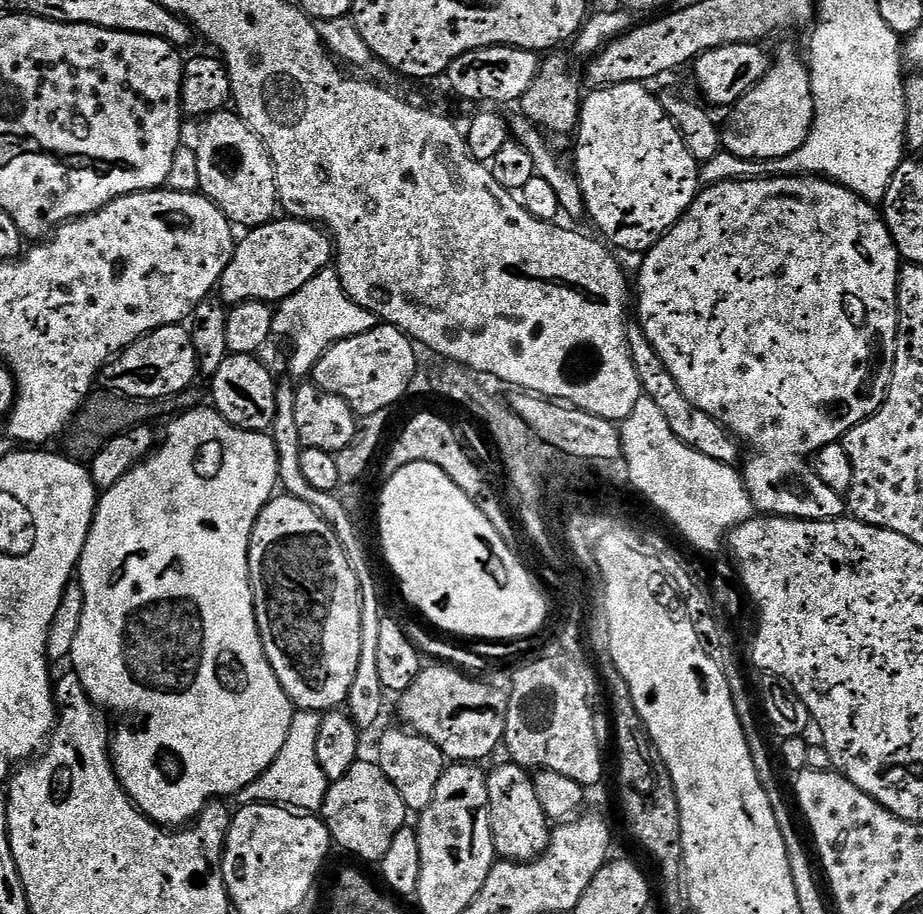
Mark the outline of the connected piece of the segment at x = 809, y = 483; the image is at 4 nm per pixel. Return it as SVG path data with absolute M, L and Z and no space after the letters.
M766 176L763 178L749 178L746 180L737 180L735 178L724 178L721 184L712 184L703 189L697 195L695 202L691 208L684 213L676 225L668 231L664 237L655 244L650 251L643 257L644 265L640 268L640 320L639 327L643 328L646 338L654 346L654 350L658 354L658 358L662 358L662 362L666 362L666 366L670 370L670 374L674 374L674 382L678 382L678 390L682 390L682 394L686 394L686 398L690 398L690 402L694 402L694 406L698 406L698 410L706 410L706 414L710 414L722 425L727 428L733 436L739 438L745 445L753 444L760 453L749 462L745 463L742 468L742 475L745 484L748 485L748 493L752 495L753 507L762 514L774 516L791 516L794 520L837 520L841 519L848 510L845 497L830 487L826 486L816 474L815 467L808 459L820 449L826 447L827 444L835 444L843 441L854 426L858 426L868 417L873 416L878 409L884 405L884 400L888 396L888 386L892 382L892 372L896 369L896 339L900 333L900 306L898 297L900 294L900 269L902 267L902 257L900 251L896 248L896 243L892 240L892 235L888 229L888 223L883 215L878 211L875 203L863 200L858 194L854 194L849 188L842 184L835 184L834 181L827 178L817 178L815 176Z

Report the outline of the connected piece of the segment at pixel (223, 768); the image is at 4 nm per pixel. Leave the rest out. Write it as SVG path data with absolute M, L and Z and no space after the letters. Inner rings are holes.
M209 410L209 412L184 412L180 417L178 416L171 421L173 424L169 426L168 433L164 436L164 441L161 444L159 441L155 451L147 458L141 460L135 468L132 468L126 473L116 485L104 490L99 497L96 513L92 519L88 537L86 538L86 546L82 550L78 565L78 582L84 591L84 609L82 610L82 626L78 626L78 638L74 638L74 646L72 647L70 657L71 667L74 669L76 677L82 682L85 694L92 699L93 705L99 706L101 709L103 709L102 707L109 708L112 712L129 712L132 716L140 716L137 718L136 725L133 728L120 728L113 736L111 733L110 759L112 761L112 769L116 772L116 777L119 778L120 784L126 790L128 797L134 801L137 808L149 820L161 826L187 825L189 822L195 820L200 815L201 810L208 804L219 801L221 798L228 798L224 796L235 797L243 788L250 786L250 782L257 780L270 766L270 762L274 762L274 758L278 758L278 750L282 750L282 742L286 742L286 734L290 734L290 722L292 721L292 713L294 711L292 699L286 694L282 682L278 682L278 678L266 658L266 650L264 649L264 643L260 637L258 622L256 621L254 598L252 597L252 583L248 577L248 547L250 546L250 538L256 525L256 519L261 510L267 506L269 500L277 495L278 492L278 485L280 483L280 458L278 456L278 450L274 446L272 437L268 432L251 432L250 430L231 427L225 420L220 419L219 412L215 410Z

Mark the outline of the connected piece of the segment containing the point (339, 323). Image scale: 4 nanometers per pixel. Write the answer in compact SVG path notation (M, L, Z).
M335 267L323 268L302 290L290 294L282 301L274 312L274 328L292 343L292 357L288 360L288 368L296 376L307 377L314 366L338 342L351 336L366 334L376 327L378 318L370 310L358 306L346 294L340 276Z

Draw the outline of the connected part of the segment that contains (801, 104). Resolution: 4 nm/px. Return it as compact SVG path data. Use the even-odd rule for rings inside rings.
M792 52L777 55L760 85L732 105L728 121L722 124L722 144L731 155L743 160L777 160L794 154L804 145L812 129L814 102L812 73L801 60Z

